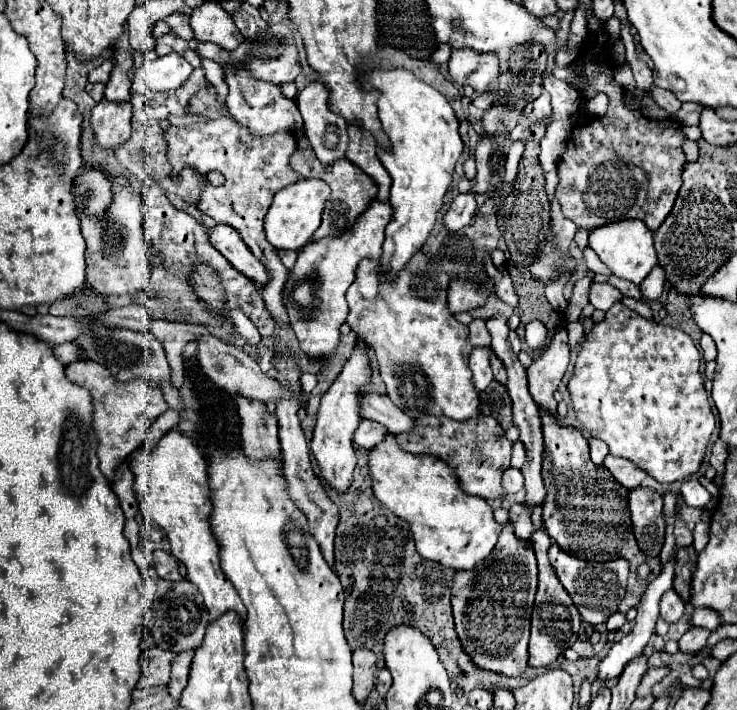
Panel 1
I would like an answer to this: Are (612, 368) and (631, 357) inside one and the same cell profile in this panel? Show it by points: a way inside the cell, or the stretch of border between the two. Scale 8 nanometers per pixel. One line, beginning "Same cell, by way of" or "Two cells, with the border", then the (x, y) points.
Same cell, by way of (625, 364)

